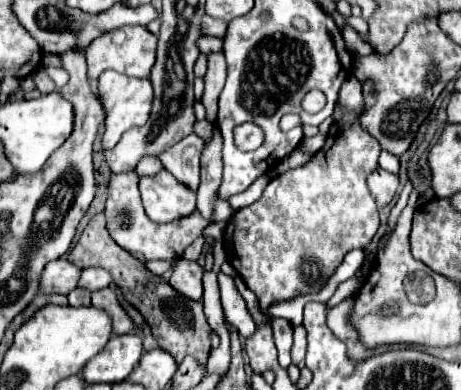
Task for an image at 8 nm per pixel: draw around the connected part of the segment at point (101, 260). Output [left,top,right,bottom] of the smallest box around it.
[67,213,211,363]

